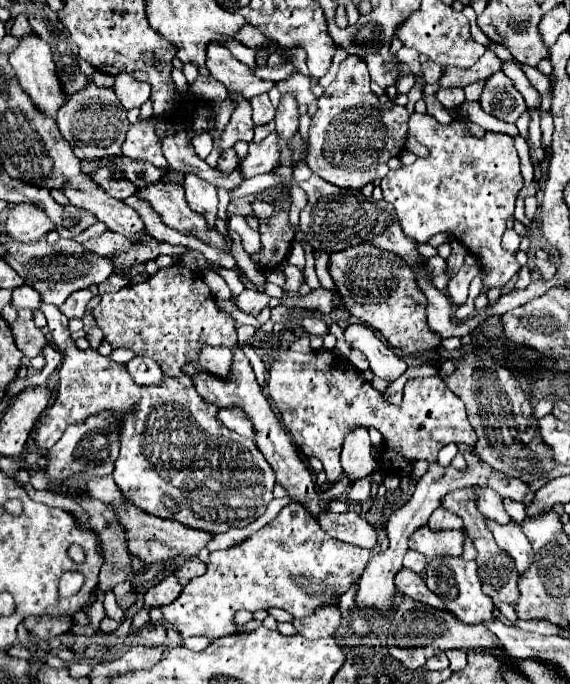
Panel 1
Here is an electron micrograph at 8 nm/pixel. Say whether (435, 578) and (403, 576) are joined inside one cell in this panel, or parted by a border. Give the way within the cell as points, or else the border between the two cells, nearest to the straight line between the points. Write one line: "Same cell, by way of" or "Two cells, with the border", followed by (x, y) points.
Two cells, with the border (424, 575), (428, 589), (430, 589), (430, 591), (433, 591), (441, 600), (443, 600), (445, 608)

